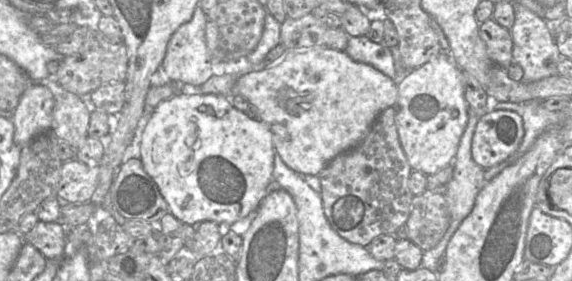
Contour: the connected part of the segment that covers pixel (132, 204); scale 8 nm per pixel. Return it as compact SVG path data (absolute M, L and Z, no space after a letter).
M137 158L121 163L110 194L116 210L127 219L152 223L169 213L168 204L158 186Z

